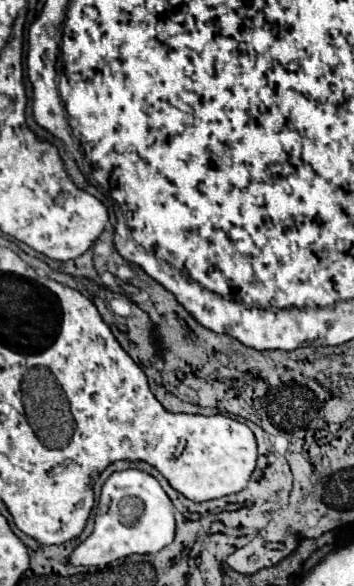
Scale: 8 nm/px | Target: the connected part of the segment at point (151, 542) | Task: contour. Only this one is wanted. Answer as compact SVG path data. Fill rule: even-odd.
M142 470L112 472L102 486L96 508L94 532L74 550L72 562L100 569L112 566L130 554L154 554L174 540L174 506L160 482ZM130 496L130 526L124 518L124 500Z

